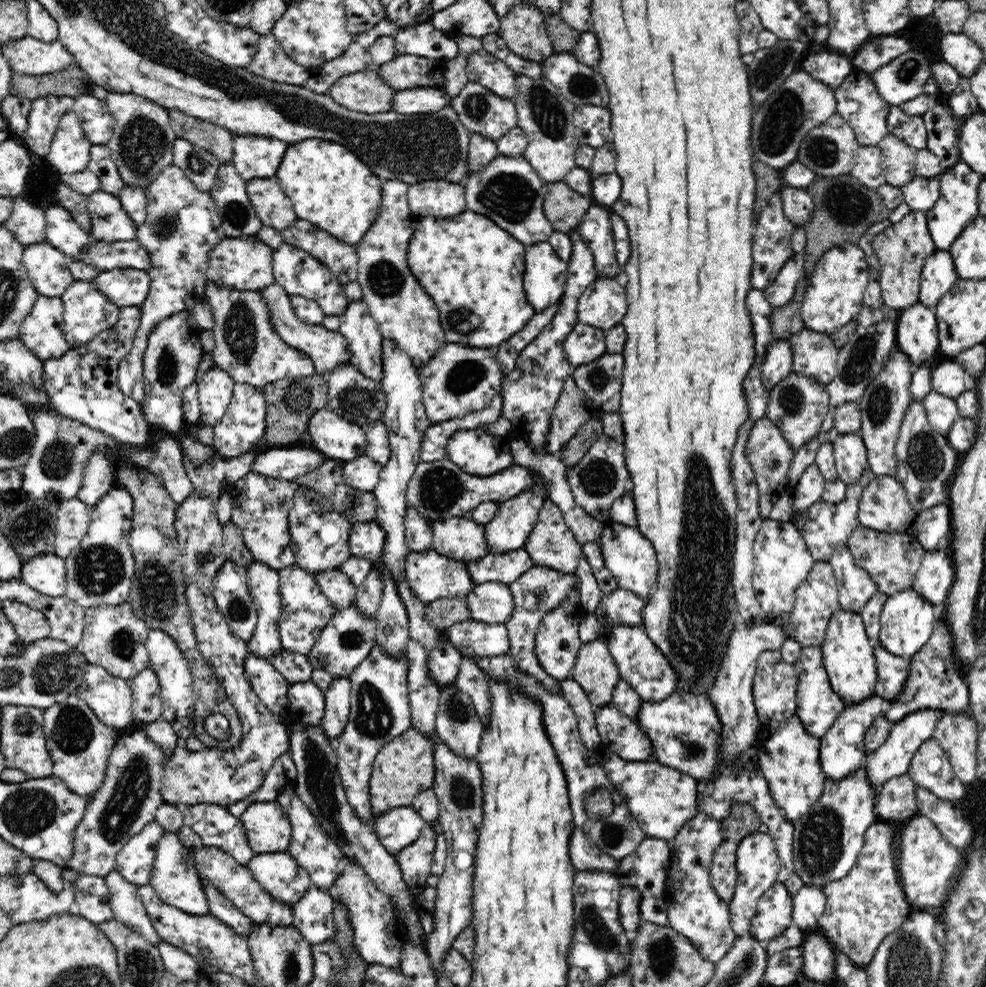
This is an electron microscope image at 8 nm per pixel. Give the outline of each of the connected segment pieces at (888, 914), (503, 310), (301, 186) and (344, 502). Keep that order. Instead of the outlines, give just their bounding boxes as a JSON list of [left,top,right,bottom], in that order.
[[814,820,911,967],[407,210,535,349],[276,138,383,245],[294,458,376,522]]

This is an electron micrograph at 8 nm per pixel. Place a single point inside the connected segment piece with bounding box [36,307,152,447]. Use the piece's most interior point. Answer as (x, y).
(82, 384)

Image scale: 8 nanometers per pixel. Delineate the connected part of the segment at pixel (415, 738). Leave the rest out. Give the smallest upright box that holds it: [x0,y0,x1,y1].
[370,728,434,818]

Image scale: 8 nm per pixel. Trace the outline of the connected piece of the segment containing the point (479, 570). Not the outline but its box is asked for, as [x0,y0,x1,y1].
[465,548,535,585]

